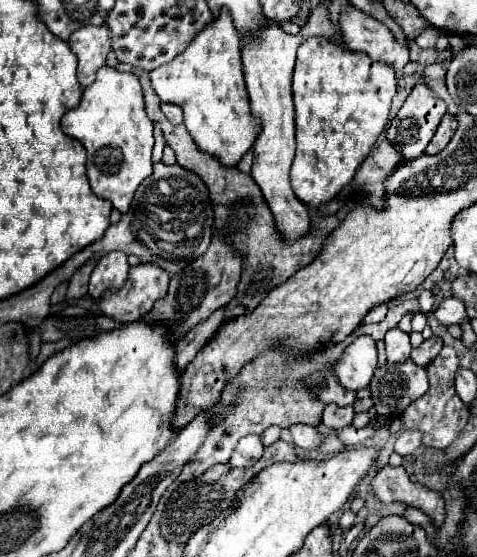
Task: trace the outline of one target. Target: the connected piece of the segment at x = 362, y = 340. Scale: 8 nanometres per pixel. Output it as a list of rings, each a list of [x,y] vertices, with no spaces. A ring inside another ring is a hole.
[[[359,335],[353,339],[353,343],[349,343],[345,347],[345,359],[341,355],[341,359],[335,363],[335,373],[337,373],[337,377],[345,389],[359,391],[371,383],[375,367],[377,367],[377,345],[369,335]]]

